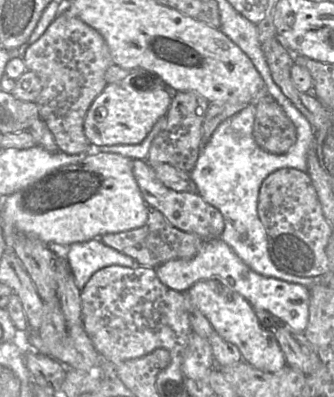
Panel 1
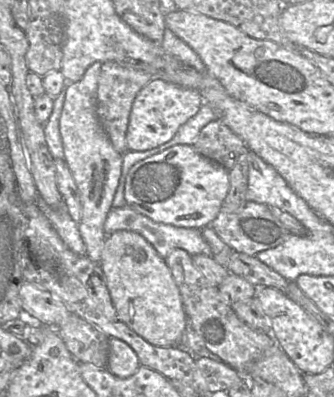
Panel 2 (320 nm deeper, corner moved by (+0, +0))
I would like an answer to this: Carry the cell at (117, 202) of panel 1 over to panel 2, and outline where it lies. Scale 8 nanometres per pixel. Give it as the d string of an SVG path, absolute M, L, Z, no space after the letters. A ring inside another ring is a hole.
M174 145L129 169L124 200L125 206L155 222L202 229L217 217L228 191L228 169L202 156L191 145Z

